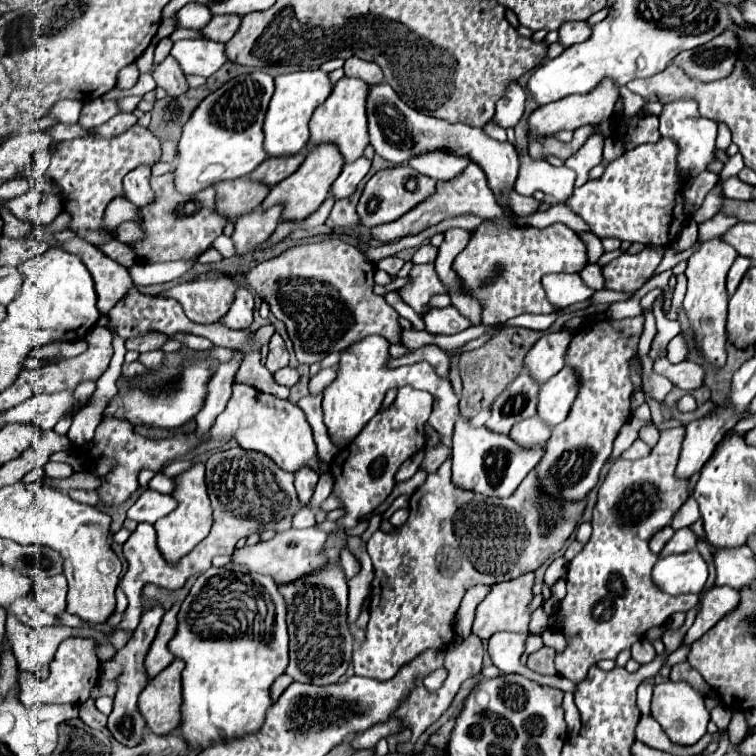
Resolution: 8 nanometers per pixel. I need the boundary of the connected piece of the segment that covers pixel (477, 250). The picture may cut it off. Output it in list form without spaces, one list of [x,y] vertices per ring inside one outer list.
[[[483,223],[477,227],[467,243],[467,247],[455,257],[453,271],[459,275],[463,289],[475,297],[481,305],[481,323],[487,327],[503,325],[521,313],[555,313],[557,307],[549,303],[541,277],[547,273],[581,273],[589,263],[587,247],[583,239],[563,223],[553,223],[545,229],[535,227],[499,227],[495,223]]]

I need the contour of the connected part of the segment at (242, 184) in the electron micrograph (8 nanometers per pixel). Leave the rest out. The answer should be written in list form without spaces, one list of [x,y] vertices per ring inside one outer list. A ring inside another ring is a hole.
[[[239,177],[231,181],[219,181],[215,185],[217,189],[217,207],[219,213],[227,215],[231,221],[235,221],[239,215],[257,209],[267,193],[271,191],[261,181],[253,181],[249,177]]]

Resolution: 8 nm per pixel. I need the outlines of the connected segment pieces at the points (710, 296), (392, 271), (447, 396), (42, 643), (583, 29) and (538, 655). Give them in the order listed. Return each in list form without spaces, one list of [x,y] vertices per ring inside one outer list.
[[[721,237],[703,241],[701,247],[689,257],[689,265],[687,265],[687,293],[685,293],[685,301],[683,301],[683,309],[691,321],[691,327],[695,331],[695,341],[699,345],[699,349],[703,351],[703,357],[707,359],[707,363],[711,363],[713,367],[723,367],[727,353],[725,353],[725,339],[727,339],[727,331],[725,331],[725,321],[727,321],[727,289],[725,289],[725,277],[727,271],[731,269],[733,261],[737,257],[737,251],[725,243]]]
[[[387,257],[387,259],[383,259],[383,261],[379,261],[377,263],[377,267],[379,269],[383,269],[383,271],[387,271],[391,277],[395,277],[397,275],[397,271],[403,267],[403,259],[399,259],[399,257]]]
[[[365,337],[363,341],[353,343],[351,349],[345,349],[341,353],[337,379],[333,381],[333,385],[329,385],[323,391],[323,423],[327,427],[327,433],[333,445],[347,447],[359,435],[359,431],[367,425],[367,421],[381,409],[387,389],[401,387],[401,385],[411,385],[413,389],[427,391],[438,399],[438,402],[433,402],[428,423],[443,439],[451,437],[455,417],[459,417],[459,407],[457,407],[459,397],[453,393],[449,379],[439,377],[427,361],[421,361],[411,367],[387,369],[385,367],[389,361],[387,349],[389,349],[389,341],[385,337]]]
[[[9,621],[7,625],[11,625],[11,649],[15,649],[19,669],[37,675],[41,681],[47,679],[49,661],[63,637],[90,637],[87,629],[83,628],[50,626],[23,629],[23,625],[15,625],[15,621]]]
[[[581,21],[581,23],[565,23],[559,29],[559,43],[563,43],[565,47],[587,41],[589,37],[591,37],[591,25],[585,23],[585,21]]]
[[[543,647],[543,649],[539,649],[539,651],[529,655],[527,667],[531,671],[541,673],[541,675],[555,675],[557,671],[555,671],[555,663],[553,661],[555,661],[555,649],[553,647]]]

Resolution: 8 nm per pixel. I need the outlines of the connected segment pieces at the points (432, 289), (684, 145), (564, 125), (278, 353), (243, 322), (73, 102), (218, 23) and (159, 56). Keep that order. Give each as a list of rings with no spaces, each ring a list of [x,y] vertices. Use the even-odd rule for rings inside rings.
[[[433,263],[415,265],[411,269],[411,273],[409,273],[409,279],[411,281],[399,289],[399,295],[418,314],[424,313],[429,297],[441,295],[441,293],[449,293],[449,289],[437,277]]]
[[[675,99],[663,105],[659,113],[659,133],[663,137],[671,137],[679,145],[679,175],[685,179],[695,177],[707,169],[707,163],[715,159],[715,137],[717,137],[717,123],[711,119],[701,117],[697,103],[691,99]]]
[[[605,79],[585,95],[563,97],[563,101],[555,101],[535,109],[529,117],[529,135],[545,137],[545,135],[555,135],[557,131],[575,131],[581,125],[597,125],[605,119],[611,119],[617,99],[619,99],[619,85],[615,85],[611,79]]]
[[[275,333],[275,335],[271,337],[271,341],[269,341],[267,369],[269,369],[271,373],[277,373],[279,369],[287,367],[287,363],[289,363],[289,353],[287,353],[287,349],[285,349],[285,343],[283,343],[281,335]]]
[[[239,287],[235,303],[231,305],[229,313],[221,319],[221,323],[229,329],[245,329],[253,323],[253,297],[247,289]]]
[[[61,99],[51,107],[49,115],[59,119],[61,123],[71,125],[71,123],[75,123],[79,119],[79,111],[81,111],[81,101],[77,101],[77,99]]]
[[[223,15],[223,17],[213,17],[203,29],[201,35],[209,41],[219,41],[219,43],[227,43],[239,29],[239,21],[241,17],[235,15]]]
[[[169,37],[163,38],[159,41],[154,52],[153,65],[148,73],[152,74],[156,66],[169,55],[172,46],[173,42],[169,39]]]

